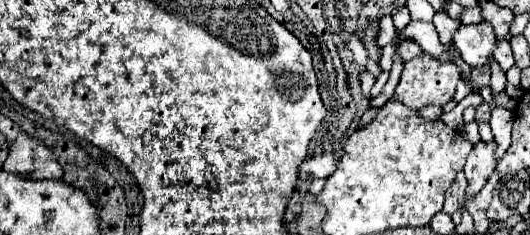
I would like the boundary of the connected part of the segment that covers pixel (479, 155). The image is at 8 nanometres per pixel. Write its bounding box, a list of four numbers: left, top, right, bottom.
[464,141,496,197]

